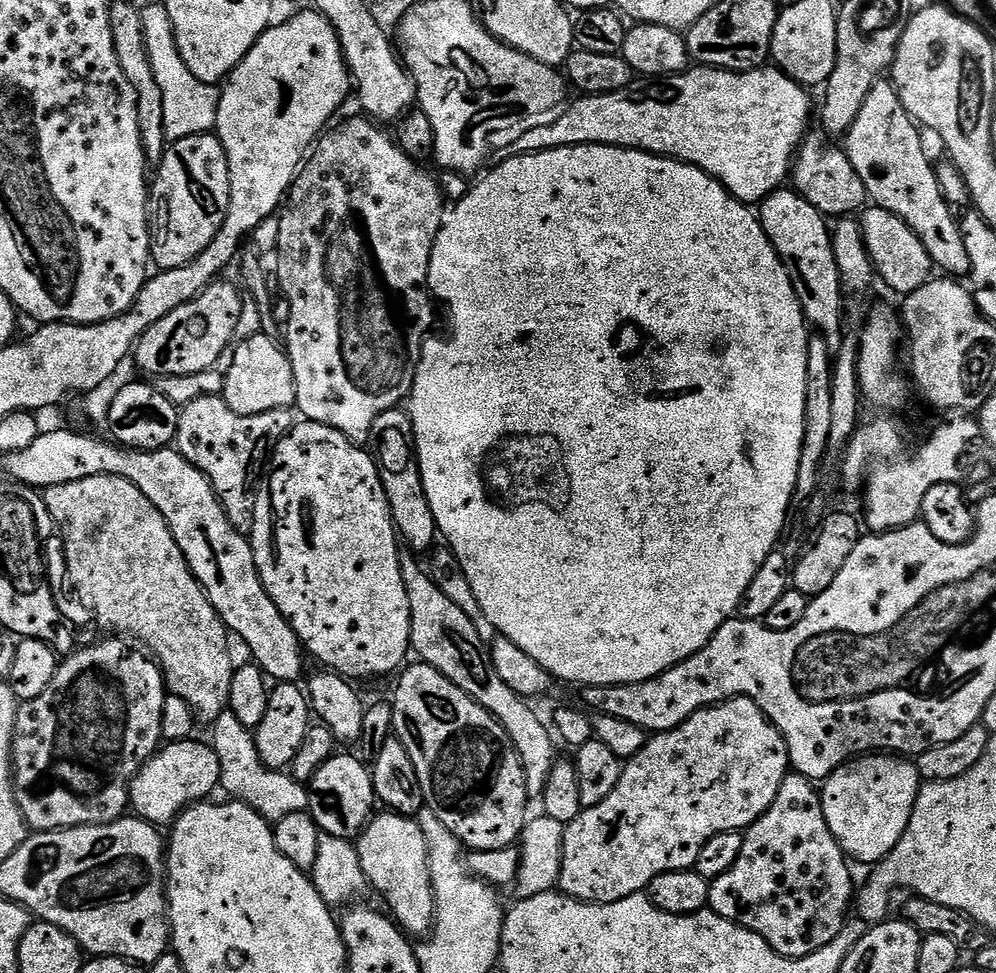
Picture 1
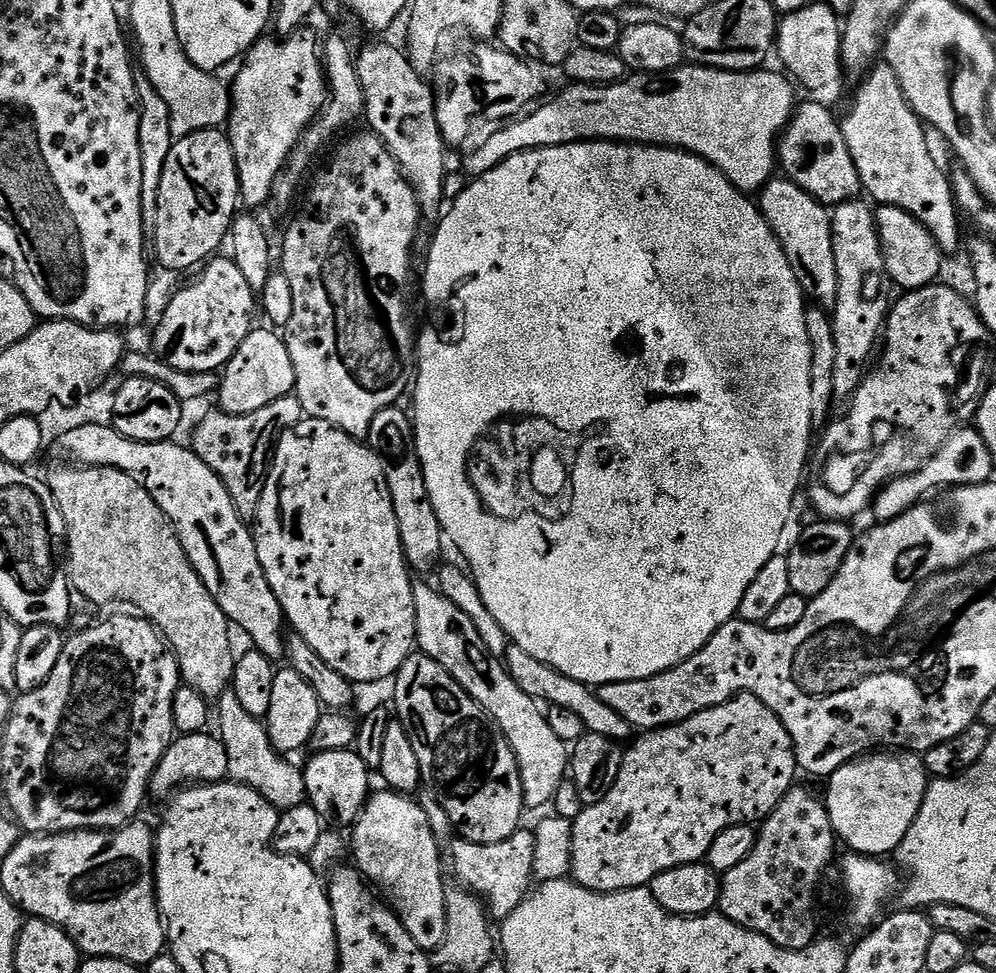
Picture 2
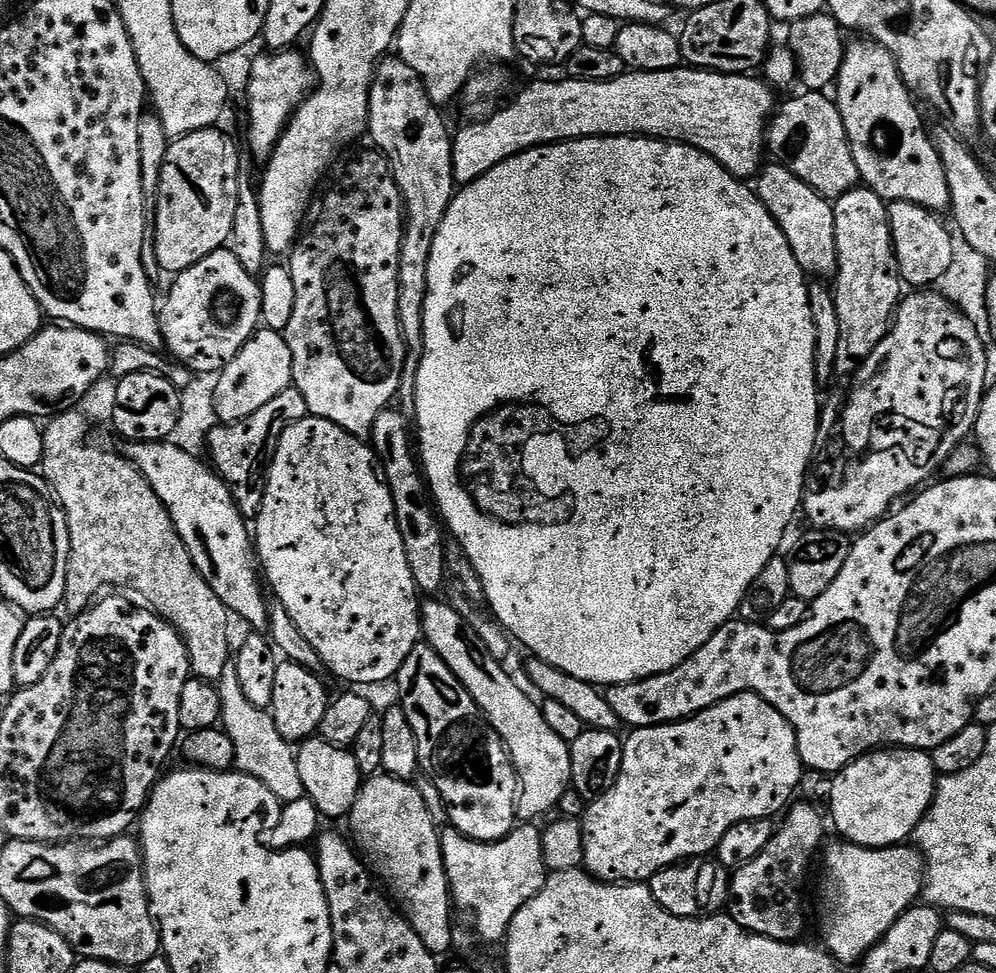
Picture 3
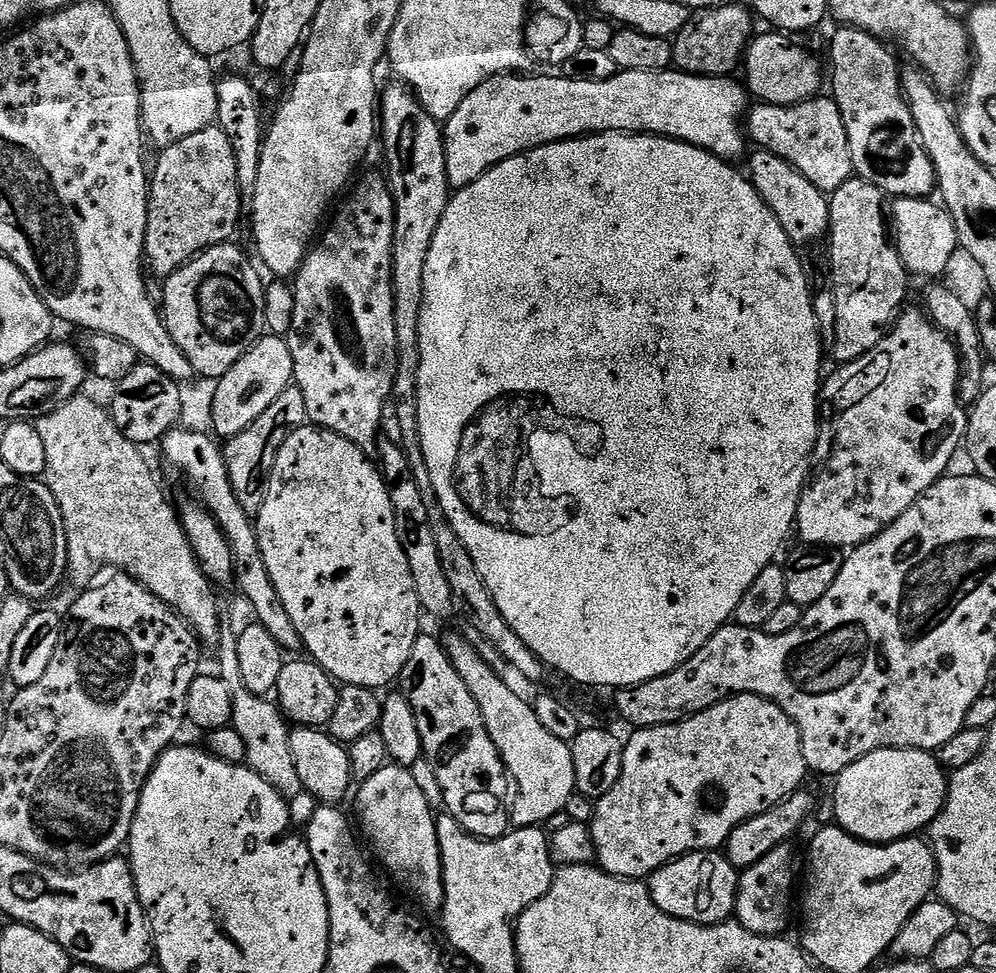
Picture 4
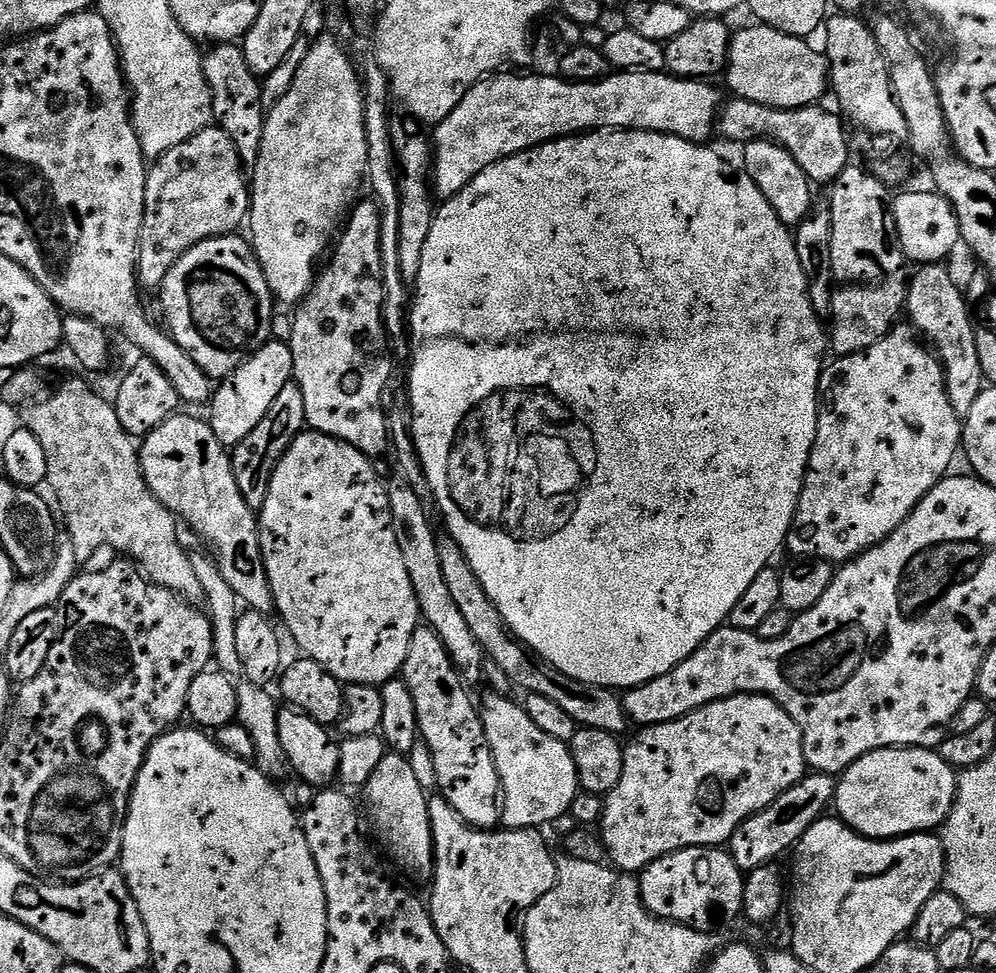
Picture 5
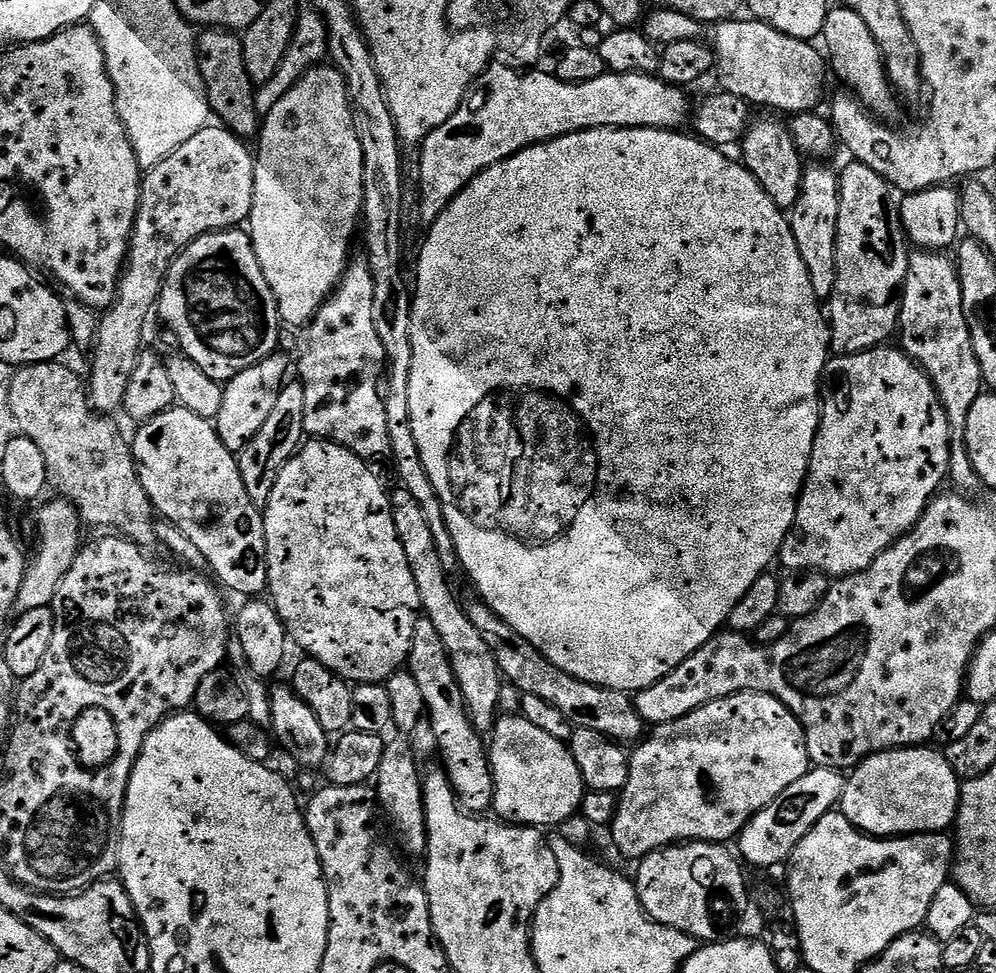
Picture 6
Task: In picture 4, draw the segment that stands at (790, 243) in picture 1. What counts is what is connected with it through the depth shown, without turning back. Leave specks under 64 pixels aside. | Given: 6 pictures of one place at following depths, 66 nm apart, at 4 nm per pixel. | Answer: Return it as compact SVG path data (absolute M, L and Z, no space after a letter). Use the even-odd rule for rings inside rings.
M763 150L753 151L753 156L747 157L747 175L750 177L753 186L758 190L758 194L770 206L774 218L782 222L782 230L792 239L792 243L797 246L812 244L815 240L824 240L828 235L828 223L830 222L830 210L828 209L830 200L825 193L810 182L810 178L802 178L790 162L778 158L778 154L770 154Z

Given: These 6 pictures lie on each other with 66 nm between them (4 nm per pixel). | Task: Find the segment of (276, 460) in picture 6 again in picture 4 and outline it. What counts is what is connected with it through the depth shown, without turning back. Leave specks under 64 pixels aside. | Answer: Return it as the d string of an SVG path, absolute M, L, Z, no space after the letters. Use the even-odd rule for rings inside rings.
M293 386L280 395L278 402L274 402L274 406L270 406L270 410L262 414L262 418L246 426L246 430L242 430L237 436L227 437L222 448L226 470L230 486L238 498L238 506L242 506L246 515L253 518L260 515L266 502L266 490L276 465L278 450L284 445L284 439L293 428L303 428L308 423L306 398L302 398L300 388Z

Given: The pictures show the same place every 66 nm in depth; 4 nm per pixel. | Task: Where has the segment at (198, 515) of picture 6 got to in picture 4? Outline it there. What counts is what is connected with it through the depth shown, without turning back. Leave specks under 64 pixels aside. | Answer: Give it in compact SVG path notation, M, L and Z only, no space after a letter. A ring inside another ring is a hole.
M177 426L164 435L164 456L168 459L170 467L181 468L184 471L184 476L192 483L193 490L201 496L197 497L216 517L220 529L226 534L232 551L234 584L240 587L241 594L256 611L255 619L269 632L270 638L278 642L278 646L283 648L285 653L295 653L292 651L301 647L300 635L298 630L294 630L294 622L290 622L290 614L286 614L286 606L282 606L282 598L278 598L278 590L274 590L274 582L270 582L270 574L266 570L266 562L258 546L253 517L246 515L242 506L238 506L238 498L230 486L221 445L216 445L217 441L211 435L208 436L203 436L200 432L187 432L184 426Z

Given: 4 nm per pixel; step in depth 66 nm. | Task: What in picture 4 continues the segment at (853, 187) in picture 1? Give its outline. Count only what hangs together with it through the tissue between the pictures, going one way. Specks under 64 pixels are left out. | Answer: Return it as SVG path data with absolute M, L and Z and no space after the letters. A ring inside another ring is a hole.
M815 96L790 106L763 102L755 103L746 113L746 136L756 143L757 149L778 154L802 178L810 178L814 186L825 194L838 190L846 181L853 179L850 142L846 138L846 126L836 101L830 96Z

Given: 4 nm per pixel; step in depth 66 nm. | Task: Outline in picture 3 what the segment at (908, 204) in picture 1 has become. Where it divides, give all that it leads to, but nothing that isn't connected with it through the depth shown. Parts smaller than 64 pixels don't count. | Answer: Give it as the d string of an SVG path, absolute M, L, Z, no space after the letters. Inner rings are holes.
M875 42L849 43L844 50L844 61L834 83L834 101L846 126L850 150L860 171L863 187L874 190L886 202L901 200L927 208L930 212L943 213L949 207L950 190L946 186L946 170L930 132L924 129L924 120L916 109L917 101L908 91L900 76L890 50Z

